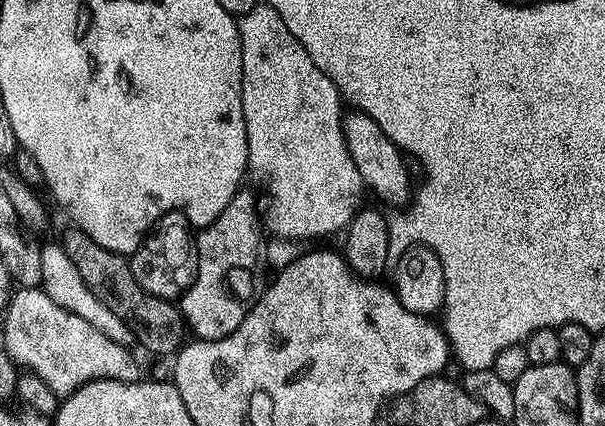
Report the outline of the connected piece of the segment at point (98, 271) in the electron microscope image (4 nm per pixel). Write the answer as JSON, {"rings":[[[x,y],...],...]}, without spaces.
{"rings":[[[72,226],[69,229],[62,237],[62,243],[66,254],[70,254],[70,262],[74,262],[78,274],[82,274],[82,282],[94,290],[96,297],[106,302],[106,306],[110,306],[110,310],[114,310],[114,314],[130,326],[133,341],[156,356],[171,357],[179,352],[186,340],[186,321],[179,307],[171,300],[163,300],[142,290],[142,286],[138,286],[138,278],[134,278],[130,270],[127,255],[98,246],[98,242],[94,242],[94,238],[80,228]]]}

